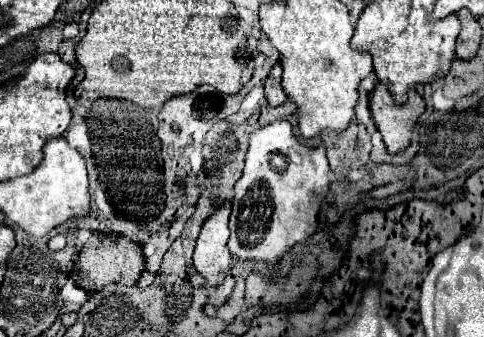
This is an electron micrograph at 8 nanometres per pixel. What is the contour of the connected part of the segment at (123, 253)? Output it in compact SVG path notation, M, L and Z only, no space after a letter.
M92 232L90 240L84 244L84 248L78 254L70 276L84 290L100 290L108 282L120 282L132 286L136 284L142 270L144 270L144 254L136 242L126 240L126 236L118 236L118 234Z

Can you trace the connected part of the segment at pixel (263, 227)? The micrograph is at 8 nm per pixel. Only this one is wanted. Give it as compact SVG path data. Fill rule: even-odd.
M280 118L280 120L274 120L258 130L254 130L250 134L250 148L246 152L246 166L244 166L244 174L242 178L236 182L234 186L234 198L232 198L232 216L230 216L230 240L228 240L228 248L232 252L234 258L240 258L240 260L266 260L266 262L276 262L290 246L298 244L298 242L304 242L314 230L316 230L316 216L318 216L318 204L322 200L322 196L328 192L328 186L330 186L330 166L328 166L328 160L326 160L326 148L324 144L320 146L306 146L302 144L294 132L292 132L292 124L288 118Z

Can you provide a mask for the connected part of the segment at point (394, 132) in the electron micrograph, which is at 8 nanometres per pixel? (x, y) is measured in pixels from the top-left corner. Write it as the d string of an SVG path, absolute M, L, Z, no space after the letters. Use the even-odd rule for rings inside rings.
M382 84L374 86L370 92L370 112L390 154L402 152L410 144L412 124L424 112L424 108L424 98L414 88L408 92L408 100L404 104L396 104L388 88Z

